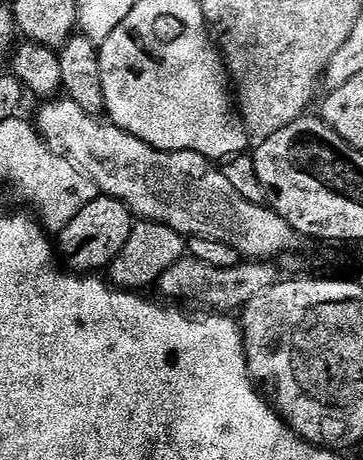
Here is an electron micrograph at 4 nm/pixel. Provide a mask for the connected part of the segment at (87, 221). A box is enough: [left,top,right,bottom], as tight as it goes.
[57,194,133,274]

